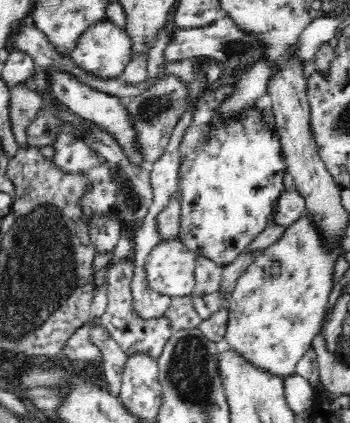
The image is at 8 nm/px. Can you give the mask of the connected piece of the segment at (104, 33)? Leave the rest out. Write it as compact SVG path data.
M105 20L97 23L96 26L89 27L81 35L79 41L77 41L75 51L69 58L79 70L83 70L86 74L92 75L102 82L108 82L121 77L123 70L131 61L132 54L133 38L129 36L125 29L117 27L117 24L111 23L109 20Z

